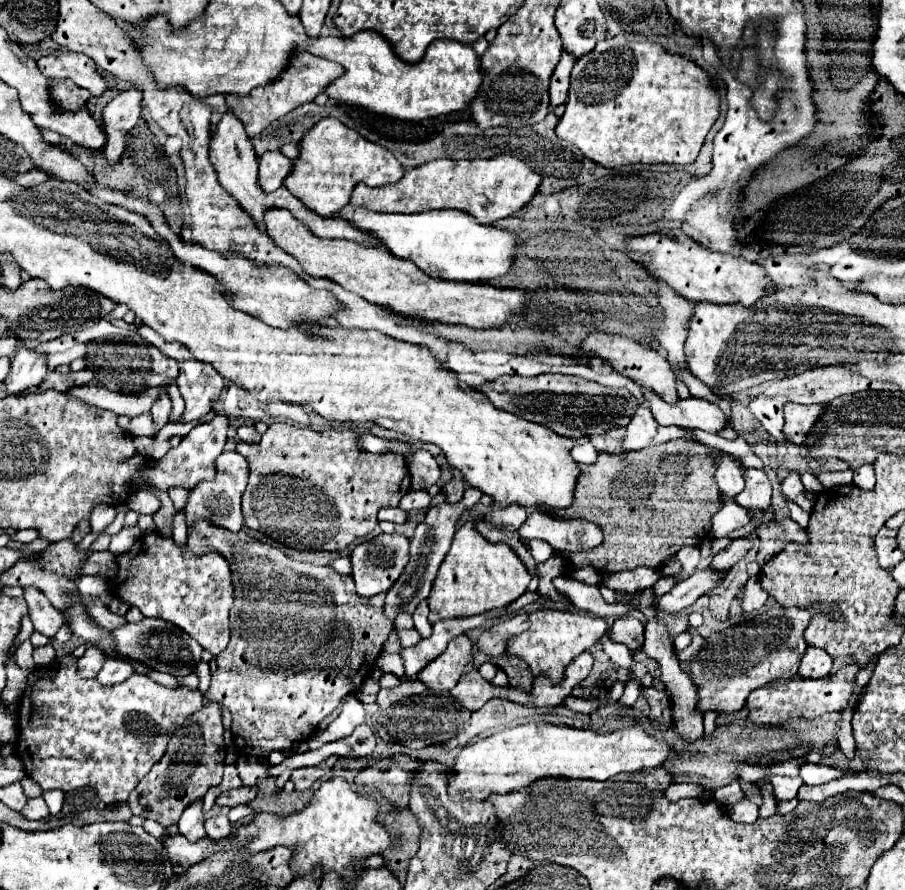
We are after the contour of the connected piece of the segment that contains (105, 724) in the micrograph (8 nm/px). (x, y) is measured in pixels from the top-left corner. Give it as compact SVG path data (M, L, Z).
M63 654L55 660L55 666L31 670L17 710L17 756L21 758L27 776L43 790L59 788L69 792L93 786L97 788L99 800L107 806L127 802L139 780L147 776L153 764L165 754L169 736L173 736L175 728L181 728L181 724L203 706L201 692L193 692L187 686L175 690L165 688L141 674L133 674L129 680L105 688L103 684L97 684L97 680L81 680L77 676L77 660L79 658L73 654Z

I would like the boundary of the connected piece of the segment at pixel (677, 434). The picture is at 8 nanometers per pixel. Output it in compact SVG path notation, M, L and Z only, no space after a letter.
M639 406L627 426L627 434L625 434L621 450L623 452L625 450L641 450L641 448L659 446L659 444L665 444L665 442L677 440L677 438L697 442L693 438L691 430L683 430L677 426L661 426L661 424L657 424L657 420L653 420L653 414L649 412L647 406Z

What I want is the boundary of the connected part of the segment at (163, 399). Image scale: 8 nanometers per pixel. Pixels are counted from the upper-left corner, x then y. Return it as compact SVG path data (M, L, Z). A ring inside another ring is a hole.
M167 384L161 388L161 396L159 400L153 404L151 408L151 416L153 416L153 426L155 426L155 432L159 432L167 420L169 420L169 414L171 414L171 398L167 394Z

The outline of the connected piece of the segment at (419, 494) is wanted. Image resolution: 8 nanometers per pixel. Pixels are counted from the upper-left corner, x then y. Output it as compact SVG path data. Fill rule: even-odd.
M409 490L403 498L401 498L401 504L399 508L405 510L405 512L411 512L411 510L425 510L431 506L431 496L427 494L427 490Z

